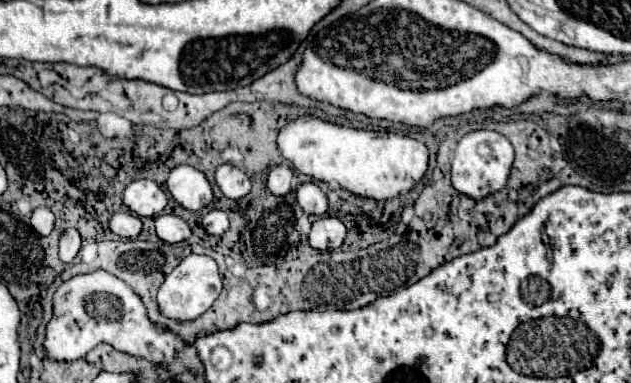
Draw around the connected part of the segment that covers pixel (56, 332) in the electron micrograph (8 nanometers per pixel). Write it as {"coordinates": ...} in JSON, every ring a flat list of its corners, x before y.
{"coordinates":[[94,271,72,277,54,293,54,315,46,329,44,347,52,359,76,361,94,349,98,341,136,359,168,367,178,353,176,345,180,337,174,331,152,323,144,311,142,299,122,279,116,279,108,271]]}

